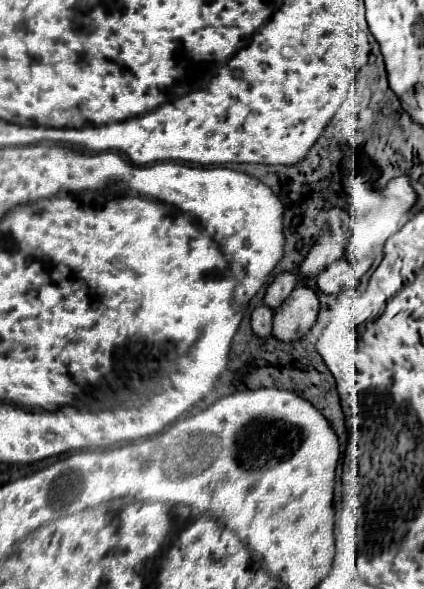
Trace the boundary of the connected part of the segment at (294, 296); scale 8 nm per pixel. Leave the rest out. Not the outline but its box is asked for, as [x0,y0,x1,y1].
[274,286,320,342]

